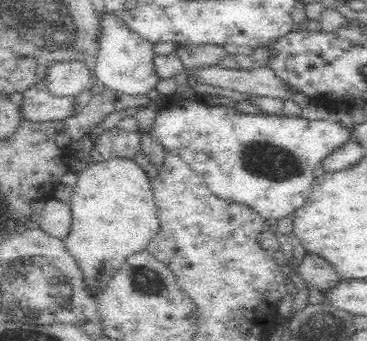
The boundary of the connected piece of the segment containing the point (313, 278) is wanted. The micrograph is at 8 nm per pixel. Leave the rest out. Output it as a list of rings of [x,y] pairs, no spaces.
[[[308,252],[296,270],[309,288],[318,289],[323,293],[333,289],[342,279],[337,272],[334,272],[328,261],[320,255]]]

